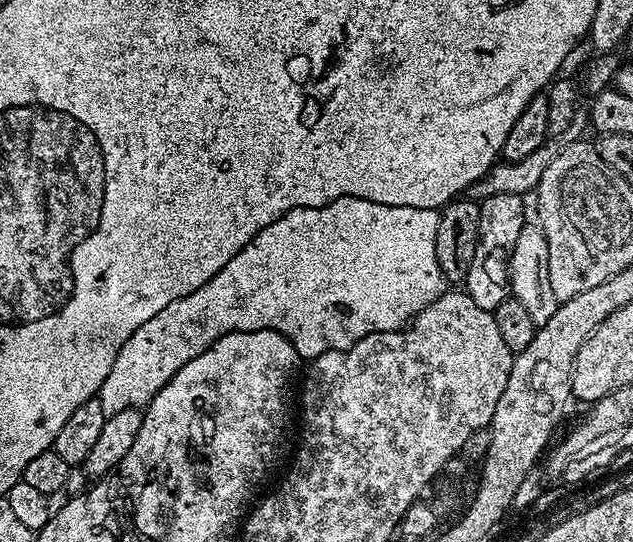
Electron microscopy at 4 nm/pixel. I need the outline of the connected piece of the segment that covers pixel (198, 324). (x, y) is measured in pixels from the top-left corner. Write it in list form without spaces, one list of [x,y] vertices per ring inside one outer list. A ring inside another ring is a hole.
[[[342,197],[321,207],[290,209],[288,213],[281,215],[281,219],[269,223],[269,227],[262,229],[241,251],[237,251],[237,255],[233,255],[233,259],[229,259],[229,263],[225,263],[225,267],[221,267],[221,271],[217,271],[217,275],[213,275],[213,279],[209,279],[201,287],[197,287],[197,291],[169,303],[169,307],[165,307],[165,311],[157,311],[157,315],[153,315],[153,319],[141,323],[141,327],[137,327],[137,331],[133,331],[133,335],[129,335],[129,339],[125,339],[125,347],[121,347],[121,351],[117,351],[117,360],[113,363],[113,371],[109,371],[109,375],[105,375],[105,383],[101,383],[97,400],[108,417],[117,415],[119,411],[126,409],[142,410],[155,398],[157,391],[161,391],[161,387],[165,387],[165,383],[169,383],[169,379],[173,379],[173,375],[177,375],[177,371],[181,371],[181,367],[185,367],[185,363],[189,363],[189,359],[197,359],[197,355],[201,355],[206,349],[210,349],[213,343],[217,343],[230,333],[276,329],[282,337],[289,338],[300,358],[314,359],[329,351],[353,347],[353,343],[365,339],[365,335],[397,331],[410,325],[411,320],[425,307],[429,307],[429,303],[438,299],[449,285],[437,263],[439,214],[440,210],[438,209],[389,207],[360,197]]]

